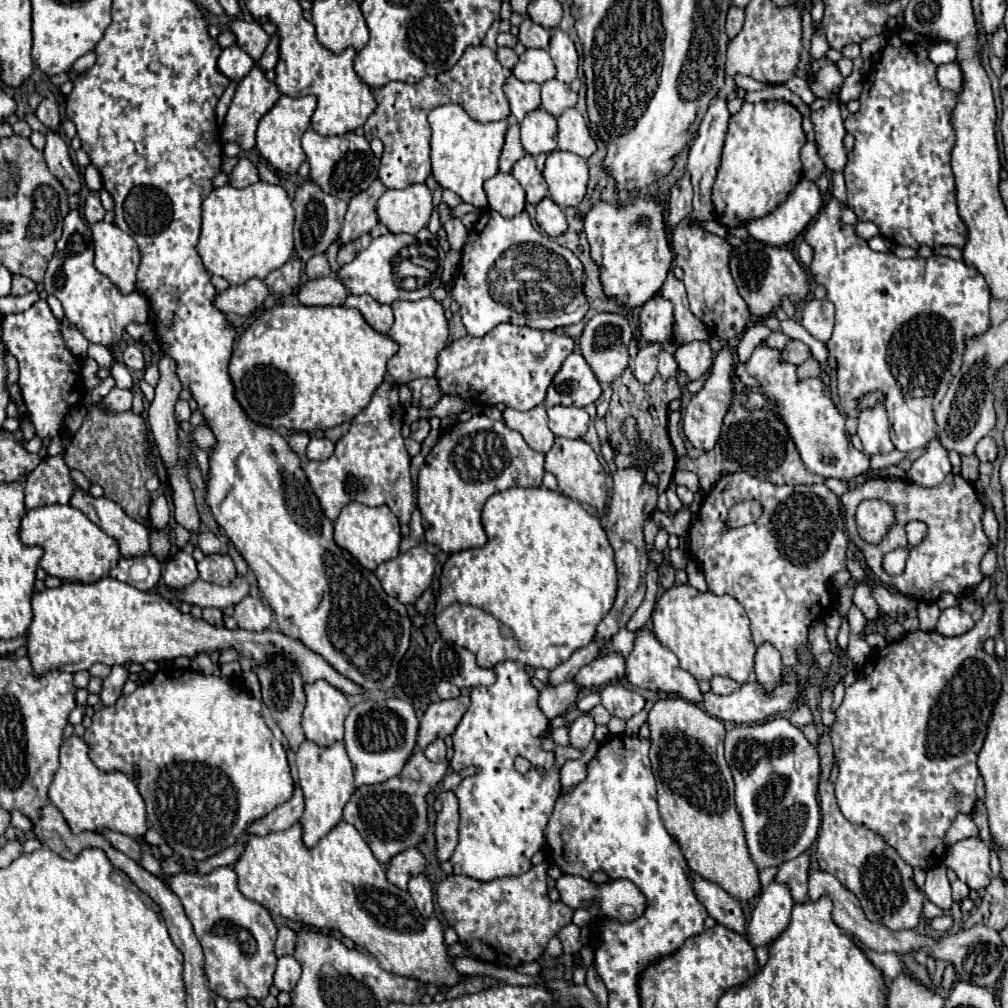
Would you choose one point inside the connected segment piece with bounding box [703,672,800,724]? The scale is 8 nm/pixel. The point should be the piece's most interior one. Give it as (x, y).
(751, 703)

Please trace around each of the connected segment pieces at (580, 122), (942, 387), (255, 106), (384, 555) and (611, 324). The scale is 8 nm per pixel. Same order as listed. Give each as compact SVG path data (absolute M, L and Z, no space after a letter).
M576 108L558 116L558 144L560 150L568 150L582 158L590 158L596 152L596 142L590 136L588 124Z
M832 198L824 208L822 212L816 216L816 222L812 222L804 234L804 240L814 248L814 260L810 264L810 272L814 276L814 280L818 284L822 284L828 292L828 300L834 302L836 306L836 324L834 324L834 334L832 338L828 340L826 348L830 356L836 358L836 370L838 370L838 394L840 394L840 400L842 400L842 406L846 410L846 414L850 416L858 416L857 410L858 398L862 397L862 394L870 392L870 390L882 390L886 394L886 410L888 410L888 418L890 418L890 436L892 436L892 444L896 446L896 450L904 452L904 454L910 454L918 448L924 448L928 444L930 438L934 438L936 434L936 424L934 424L934 416L932 416L932 406L938 404L946 390L948 390L948 382L950 378L960 370L960 364L962 364L962 350L964 350L964 338L966 336L974 336L974 334L982 334L988 326L990 326L990 310L988 310L988 304L990 304L990 290L986 286L986 280L982 278L982 274L978 270L974 270L972 266L966 266L964 262L956 262L952 258L946 258L946 256L930 256L930 258L910 258L910 260L904 260L904 258L898 258L894 254L882 254L882 252L872 252L866 244L866 240L860 240L856 234L854 234L854 228L852 226L846 226L846 224L840 224L840 212L842 212L842 206Z
M254 66L248 76L238 84L236 88L236 94L232 98L232 104L228 108L228 114L226 114L226 120L222 126L222 142L238 142L242 146L242 150L252 150L256 146L256 128L258 128L258 122L260 118L276 104L276 100L280 98L280 90L274 82L270 82L264 72Z
M350 502L344 506L338 520L334 522L334 540L340 548L348 550L366 570L376 572L376 568L398 556L400 548L400 526L398 518L390 512L388 506L368 508L358 502Z
M604 312L600 316L594 316L586 324L582 338L580 338L580 352L602 384L610 384L612 380L616 380L624 372L624 368L628 366L628 360L630 360L628 358L628 344L632 340L632 336L634 336L632 326L624 314Z

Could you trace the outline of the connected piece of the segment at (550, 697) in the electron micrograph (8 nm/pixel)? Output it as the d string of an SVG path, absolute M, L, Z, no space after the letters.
M574 680L562 682L558 686L550 684L540 692L540 702L538 704L542 706L542 712L552 720L552 718L564 714L570 706L574 706L578 690L580 690L580 686Z

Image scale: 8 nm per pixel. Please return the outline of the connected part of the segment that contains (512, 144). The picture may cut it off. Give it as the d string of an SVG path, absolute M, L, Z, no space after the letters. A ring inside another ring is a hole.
M514 122L506 134L506 144L500 154L500 172L512 172L512 166L524 156L526 152L520 144L520 126Z

